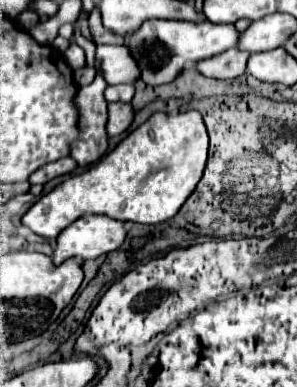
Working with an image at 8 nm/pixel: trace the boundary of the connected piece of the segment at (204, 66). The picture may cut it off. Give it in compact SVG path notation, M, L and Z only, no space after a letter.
M235 46L213 58L197 62L197 70L209 78L223 78L223 80L237 78L237 76L245 74L247 58L249 58L249 54L245 54L243 50L237 50L237 46Z

